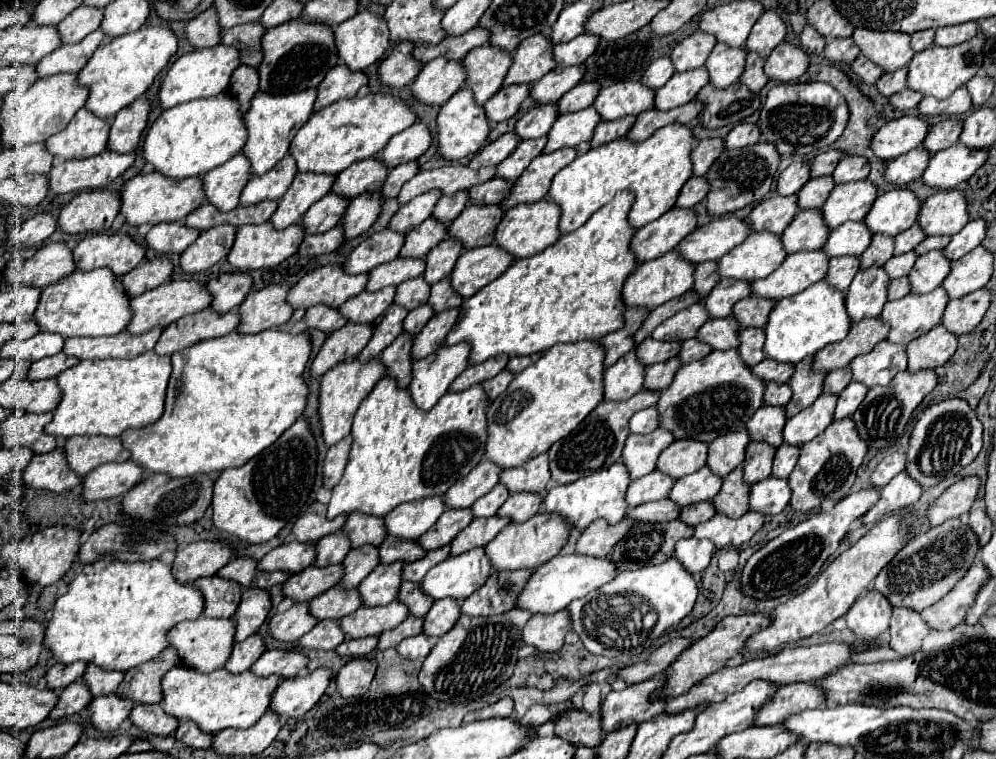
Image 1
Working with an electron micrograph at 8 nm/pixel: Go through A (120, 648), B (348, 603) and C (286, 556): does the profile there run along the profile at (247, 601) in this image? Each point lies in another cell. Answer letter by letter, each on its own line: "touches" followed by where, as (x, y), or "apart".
A: apart
B: apart
C: apart

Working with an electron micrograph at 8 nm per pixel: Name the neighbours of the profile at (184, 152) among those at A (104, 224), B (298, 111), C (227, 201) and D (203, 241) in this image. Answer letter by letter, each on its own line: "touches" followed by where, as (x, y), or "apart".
A: apart
B: touches (246, 132)
C: touches (221, 163)
D: apart

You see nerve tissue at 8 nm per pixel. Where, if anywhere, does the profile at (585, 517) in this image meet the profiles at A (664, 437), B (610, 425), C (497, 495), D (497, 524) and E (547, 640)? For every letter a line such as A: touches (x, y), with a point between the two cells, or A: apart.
A: touches (626, 469)
B: touches (587, 475)
C: apart
D: apart
E: apart

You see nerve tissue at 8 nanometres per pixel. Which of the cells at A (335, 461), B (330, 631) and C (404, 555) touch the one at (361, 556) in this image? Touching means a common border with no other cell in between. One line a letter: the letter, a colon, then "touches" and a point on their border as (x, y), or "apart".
A: apart
B: apart
C: touches (378, 555)

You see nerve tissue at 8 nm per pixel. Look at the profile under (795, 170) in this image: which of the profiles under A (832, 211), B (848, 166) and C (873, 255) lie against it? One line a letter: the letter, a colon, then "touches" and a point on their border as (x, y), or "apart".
A: apart
B: apart
C: apart

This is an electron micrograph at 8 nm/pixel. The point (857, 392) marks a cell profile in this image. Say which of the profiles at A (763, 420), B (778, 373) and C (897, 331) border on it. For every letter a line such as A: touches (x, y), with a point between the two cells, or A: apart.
A: apart
B: apart
C: apart

